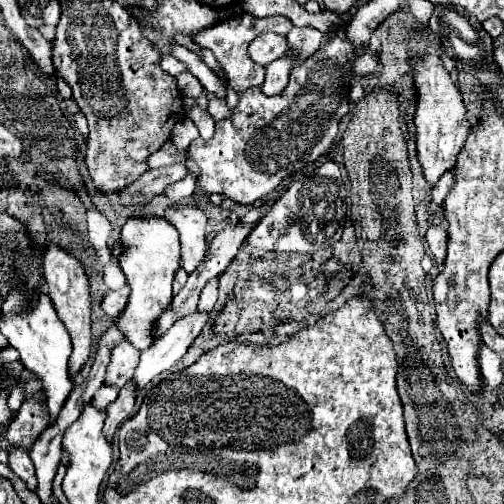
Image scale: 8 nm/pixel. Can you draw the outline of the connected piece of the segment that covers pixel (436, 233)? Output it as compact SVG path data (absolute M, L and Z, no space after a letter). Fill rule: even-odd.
M444 225L432 227L432 229L426 233L426 241L428 241L428 245L430 245L432 255L436 257L438 267L442 269L442 267L444 267L444 259L446 259L446 245L448 245L448 241L446 241L446 227L444 227Z

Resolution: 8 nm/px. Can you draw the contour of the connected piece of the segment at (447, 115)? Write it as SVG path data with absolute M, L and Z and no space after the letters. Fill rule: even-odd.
M412 31L408 41L410 67L416 89L416 147L418 159L424 169L424 177L434 185L446 171L456 165L456 157L468 137L470 123L466 119L466 105L462 93L456 89L450 73L442 65L442 47L430 39L428 31Z

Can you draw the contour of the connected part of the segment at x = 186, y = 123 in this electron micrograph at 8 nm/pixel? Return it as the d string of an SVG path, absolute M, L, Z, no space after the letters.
M186 117L182 121L178 121L178 125L172 129L172 143L180 149L180 151L186 151L190 141L198 137L198 129L194 122Z

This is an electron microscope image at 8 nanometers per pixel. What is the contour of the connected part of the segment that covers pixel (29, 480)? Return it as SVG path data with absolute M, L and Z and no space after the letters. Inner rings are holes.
M10 449L10 469L26 483L26 487L36 493L38 481L34 477L34 463L30 461L28 453L24 449Z

